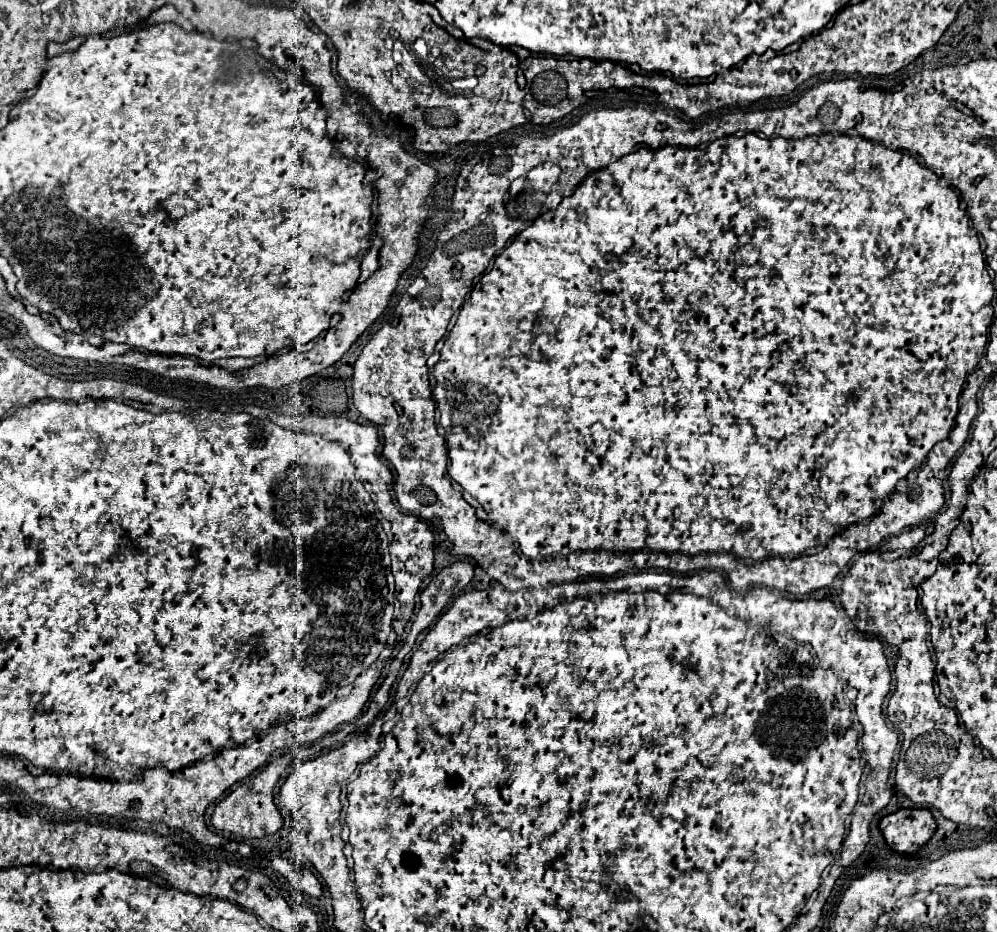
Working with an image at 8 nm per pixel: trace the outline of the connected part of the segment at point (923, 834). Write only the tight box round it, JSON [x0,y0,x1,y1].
[879,808,937,858]

